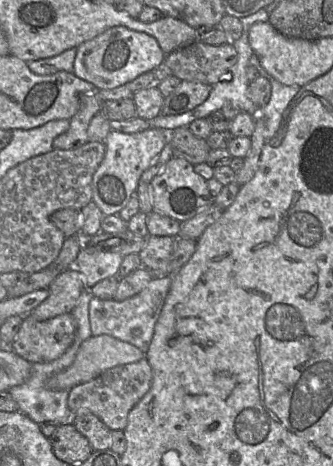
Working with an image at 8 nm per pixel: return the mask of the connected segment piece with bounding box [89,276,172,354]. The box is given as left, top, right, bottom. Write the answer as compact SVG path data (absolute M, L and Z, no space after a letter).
M154 276L137 295L123 301L102 300L92 297L89 302L89 321L92 336L109 335L136 346L146 354L171 283L172 276Z

